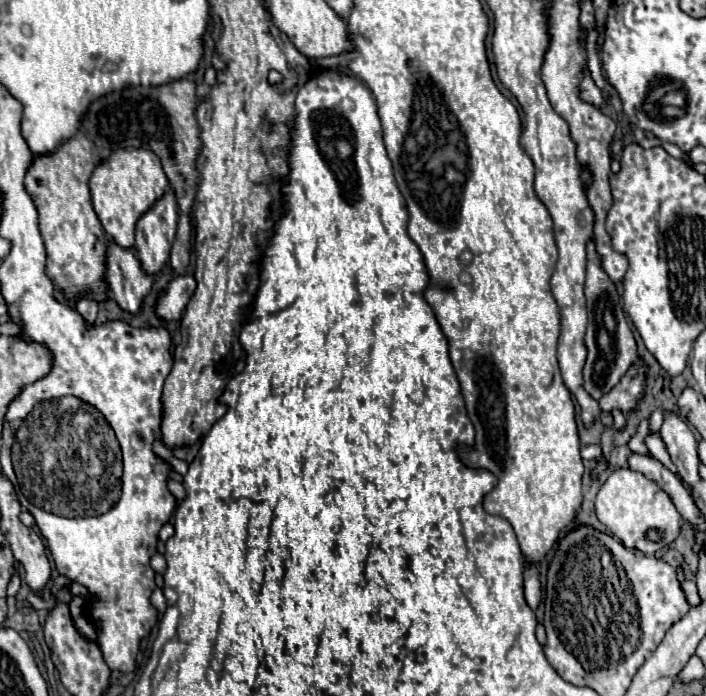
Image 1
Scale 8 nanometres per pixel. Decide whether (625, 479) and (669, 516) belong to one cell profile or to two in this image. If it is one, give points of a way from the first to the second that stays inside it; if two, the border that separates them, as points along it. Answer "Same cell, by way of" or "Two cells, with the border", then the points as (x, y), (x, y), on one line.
Same cell, by way of (636, 508)

